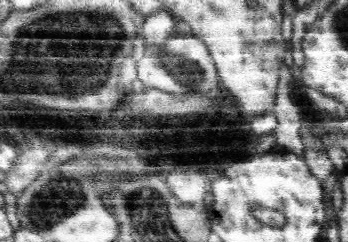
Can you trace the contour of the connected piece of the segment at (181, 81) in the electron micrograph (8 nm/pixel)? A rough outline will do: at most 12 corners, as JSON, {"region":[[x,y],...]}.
{"region":[[176,31],[136,68],[173,96],[221,88],[208,46]]}

